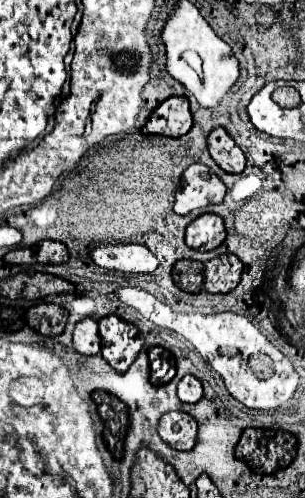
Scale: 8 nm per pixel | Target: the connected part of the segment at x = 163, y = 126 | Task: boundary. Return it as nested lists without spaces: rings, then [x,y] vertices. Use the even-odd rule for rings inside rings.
[[[169,97],[147,119],[141,133],[181,137],[191,129],[191,111],[187,97]]]

